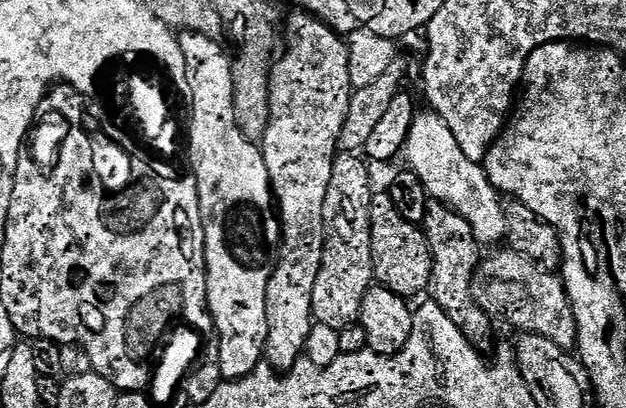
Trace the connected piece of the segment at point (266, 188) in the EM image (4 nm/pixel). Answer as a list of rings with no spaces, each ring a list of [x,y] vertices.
[[[184,32],[178,41],[184,57],[186,96],[192,105],[192,123],[186,126],[186,158],[197,178],[200,219],[204,225],[204,265],[208,272],[208,310],[218,335],[221,376],[237,382],[250,376],[265,357],[268,344],[268,285],[278,261],[282,223],[274,209],[272,183],[268,180],[263,149],[247,139],[236,126],[232,99],[232,62],[217,39]]]

